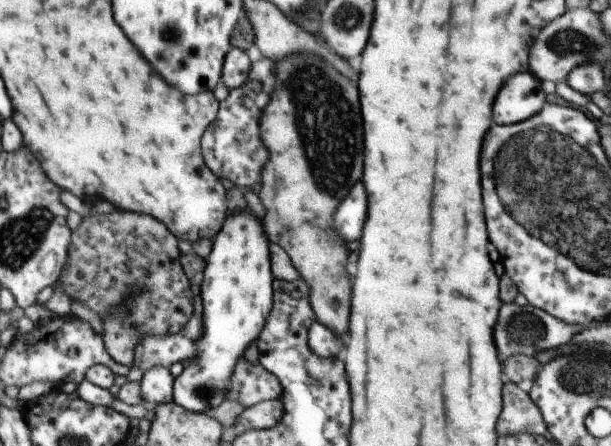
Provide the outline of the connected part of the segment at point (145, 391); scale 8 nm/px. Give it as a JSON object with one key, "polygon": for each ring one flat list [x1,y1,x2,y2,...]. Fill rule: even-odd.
{"polygon":[[154,367,139,380,144,405,152,408,173,402,174,378,166,367]]}

